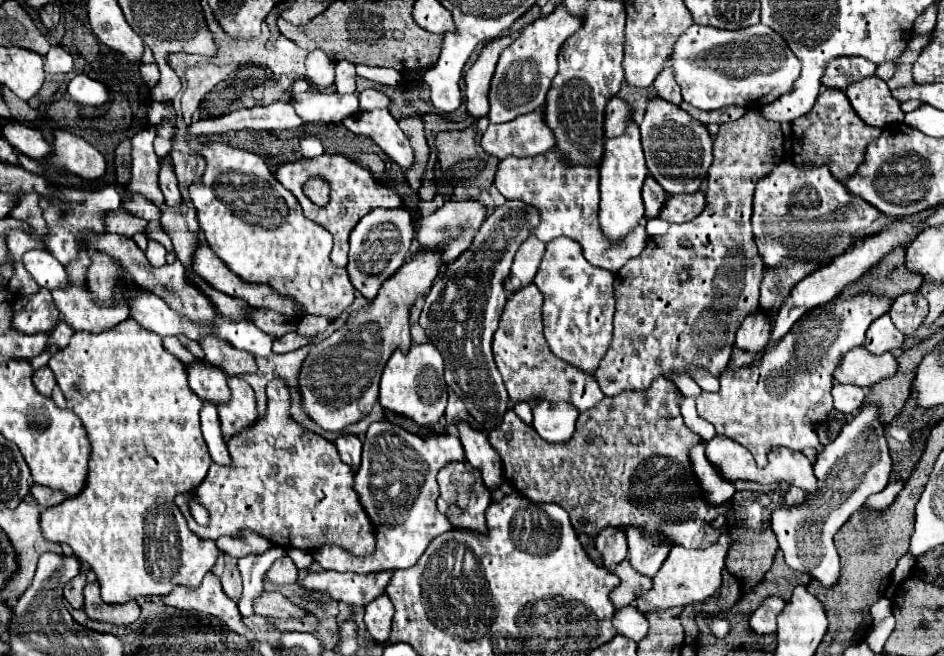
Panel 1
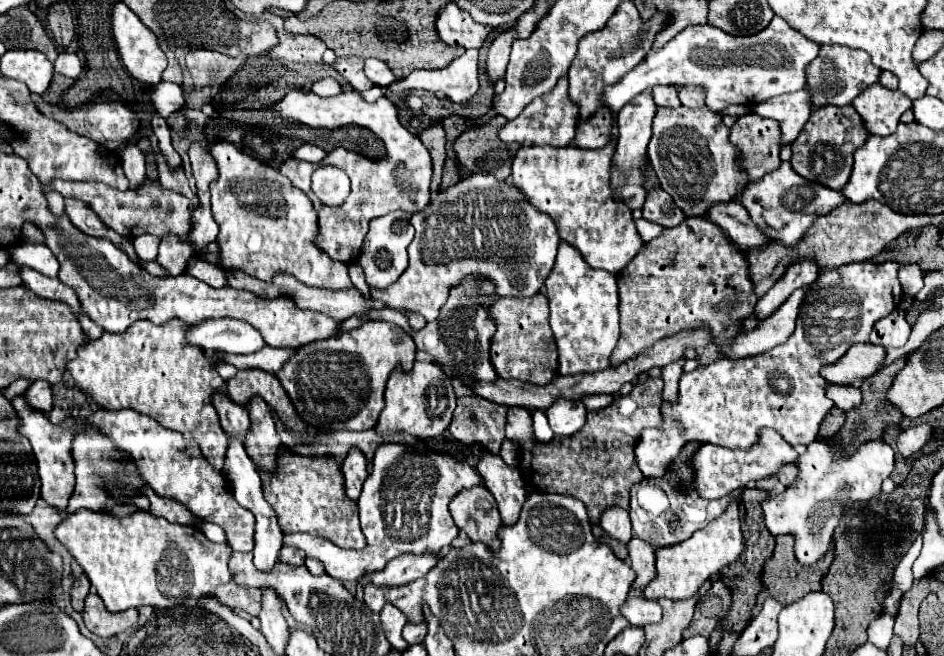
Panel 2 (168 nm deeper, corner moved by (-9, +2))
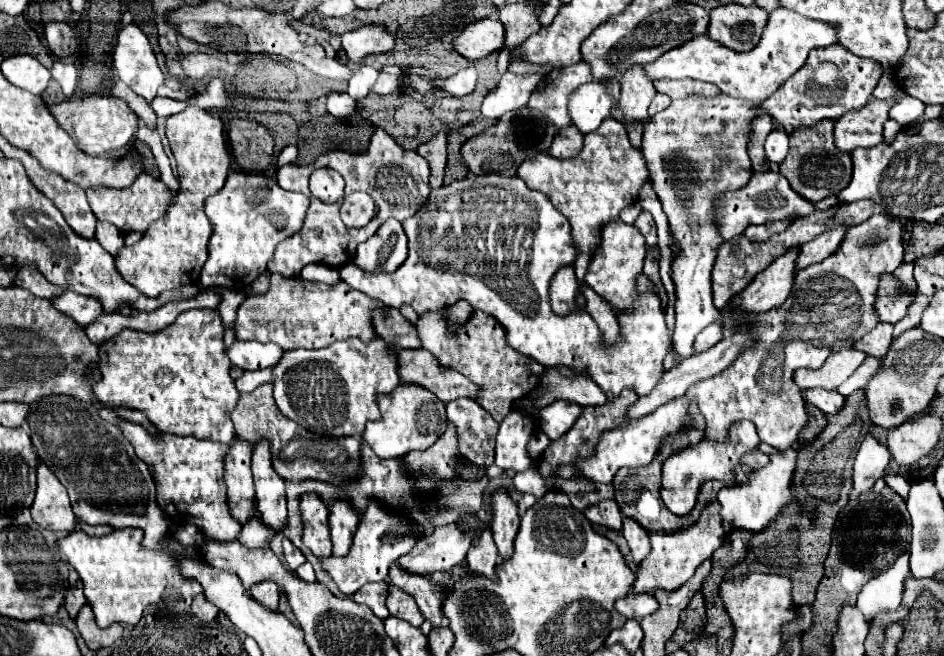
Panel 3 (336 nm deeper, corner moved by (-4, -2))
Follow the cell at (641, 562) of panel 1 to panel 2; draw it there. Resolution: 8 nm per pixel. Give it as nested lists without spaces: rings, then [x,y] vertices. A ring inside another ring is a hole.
[[[674,458],[666,474],[662,478],[644,478],[642,482],[634,484],[630,490],[630,518],[632,518],[632,530],[638,538],[650,542],[654,548],[660,546],[672,546],[678,542],[688,540],[696,530],[704,528],[710,520],[720,516],[726,506],[728,498],[718,500],[702,500],[688,484],[692,478],[692,472],[688,464],[678,464],[680,458]]]

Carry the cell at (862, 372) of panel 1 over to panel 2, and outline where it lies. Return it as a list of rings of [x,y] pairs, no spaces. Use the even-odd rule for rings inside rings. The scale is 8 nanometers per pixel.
[[[854,344],[838,362],[822,368],[822,378],[828,384],[854,384],[868,376],[872,376],[880,362],[884,360],[886,352],[882,346],[874,344]]]

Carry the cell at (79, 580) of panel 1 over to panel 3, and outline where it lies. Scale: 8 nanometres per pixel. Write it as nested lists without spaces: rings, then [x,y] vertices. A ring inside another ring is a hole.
[[[77,582],[75,586],[71,586],[71,588],[67,590],[67,596],[65,596],[65,608],[67,608],[67,612],[69,612],[71,618],[77,616],[79,608],[81,608],[85,602],[87,602],[87,600],[85,600],[85,594],[83,594],[83,588],[81,588],[81,582]]]

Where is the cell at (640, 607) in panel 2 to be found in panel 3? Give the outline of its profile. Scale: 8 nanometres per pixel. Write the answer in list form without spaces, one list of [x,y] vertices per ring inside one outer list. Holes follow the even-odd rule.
[[[635,594],[635,598],[621,598],[615,604],[615,610],[619,614],[623,614],[625,618],[635,618],[635,620],[655,614],[657,608],[659,608],[659,604],[653,596],[637,596],[637,594]]]

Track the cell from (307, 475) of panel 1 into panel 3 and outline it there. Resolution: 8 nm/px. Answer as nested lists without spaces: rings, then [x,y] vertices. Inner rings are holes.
[[[303,494],[299,498],[299,512],[301,512],[301,526],[303,544],[315,556],[331,556],[333,542],[329,532],[329,510],[319,494]]]

